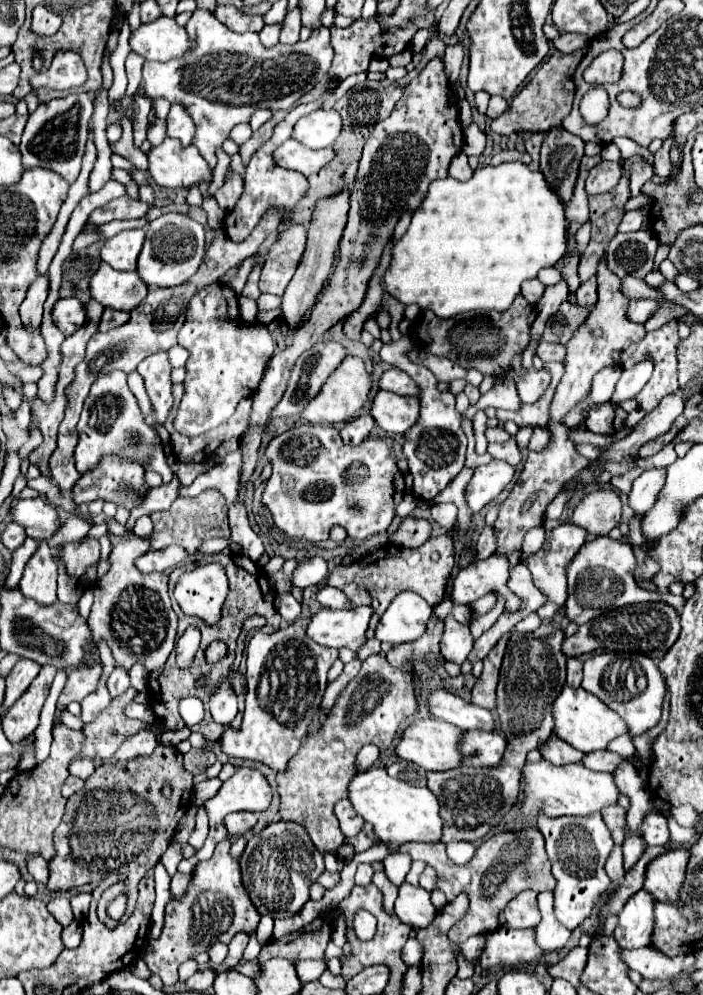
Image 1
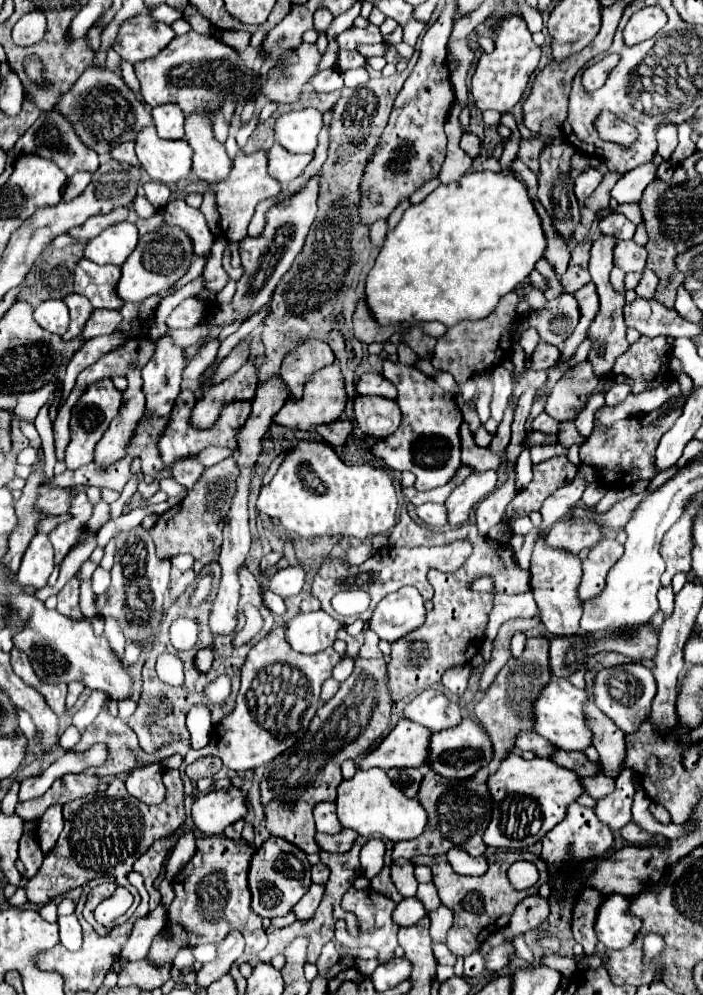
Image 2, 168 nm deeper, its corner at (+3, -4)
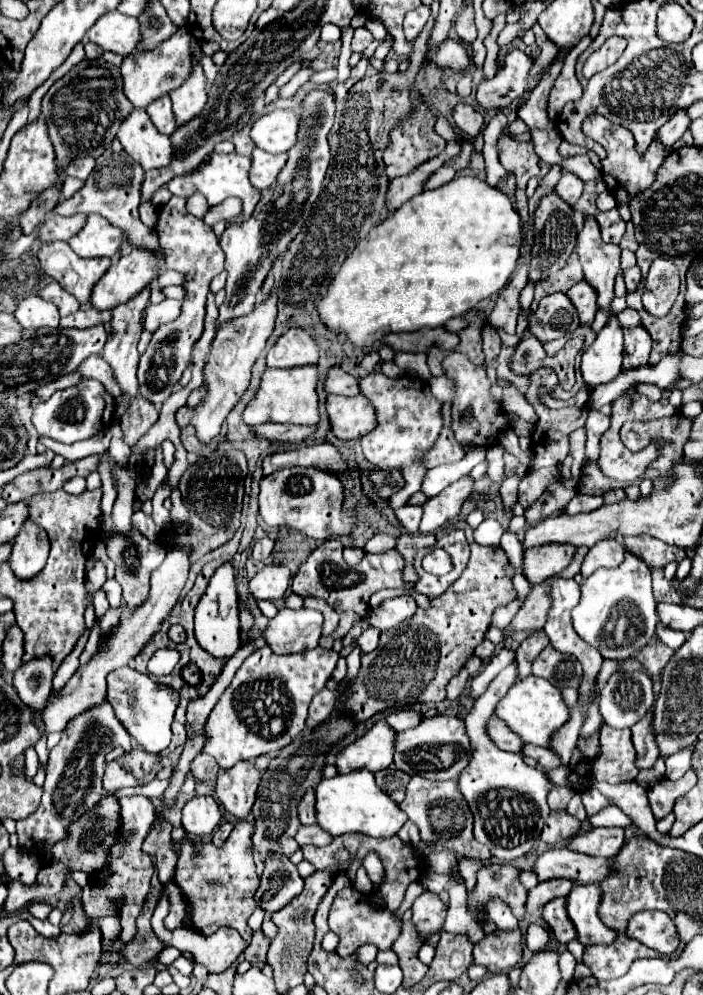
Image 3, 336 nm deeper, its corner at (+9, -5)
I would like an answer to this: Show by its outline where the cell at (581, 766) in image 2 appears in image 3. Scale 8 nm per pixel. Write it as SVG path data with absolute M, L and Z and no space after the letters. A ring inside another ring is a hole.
M525 744L523 754L535 758L543 770L553 770L553 768L559 768L559 766L561 766L561 758L559 758L553 750L549 750L549 748L541 748L541 746L533 746L533 744Z

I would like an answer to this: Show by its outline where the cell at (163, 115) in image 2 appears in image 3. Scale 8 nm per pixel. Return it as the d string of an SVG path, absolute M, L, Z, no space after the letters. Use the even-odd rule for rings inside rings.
M157 98L157 102L151 102L147 108L147 114L151 116L151 122L157 126L157 130L165 136L171 136L177 130L175 114L171 110L171 98Z

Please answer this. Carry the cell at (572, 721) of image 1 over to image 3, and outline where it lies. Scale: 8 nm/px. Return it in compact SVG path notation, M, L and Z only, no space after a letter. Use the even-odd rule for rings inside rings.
M529 676L521 682L515 682L509 688L507 696L497 704L495 716L505 720L509 724L509 728L515 730L515 734L519 734L523 738L523 742L537 744L537 746L549 746L553 732L557 732L569 720L571 712L557 686L553 686L551 682L547 682L543 678Z

